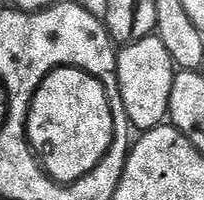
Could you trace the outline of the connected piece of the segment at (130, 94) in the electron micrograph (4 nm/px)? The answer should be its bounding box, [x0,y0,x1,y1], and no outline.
[117,36,177,131]

